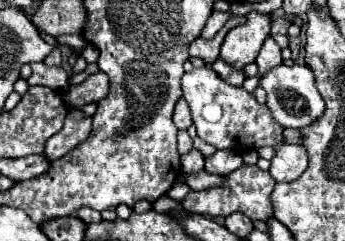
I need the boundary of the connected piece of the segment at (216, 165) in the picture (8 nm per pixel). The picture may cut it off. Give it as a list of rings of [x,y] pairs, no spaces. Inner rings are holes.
[[[218,150],[210,158],[206,158],[206,172],[210,174],[230,174],[232,170],[244,164],[242,154],[238,150]]]

